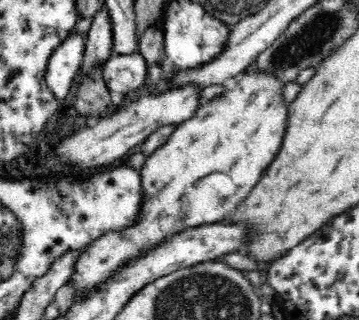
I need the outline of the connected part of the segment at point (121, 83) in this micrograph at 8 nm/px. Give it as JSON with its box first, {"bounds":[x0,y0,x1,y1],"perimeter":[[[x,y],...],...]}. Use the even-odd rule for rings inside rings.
{"bounds":[103,52,147,94],"perimeter":[[[138,52],[120,55],[113,53],[103,65],[103,78],[112,94],[130,93],[145,85],[147,61]]]}

